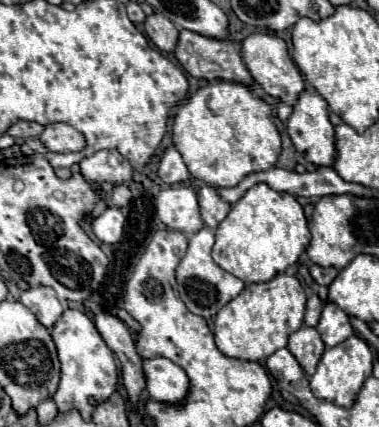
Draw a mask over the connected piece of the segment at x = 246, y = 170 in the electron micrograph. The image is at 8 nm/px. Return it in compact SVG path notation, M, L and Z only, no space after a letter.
M211 82L199 88L173 118L173 144L183 156L189 174L215 188L233 188L245 176L275 166L281 138L273 124L271 106L251 96L251 90L235 82Z

